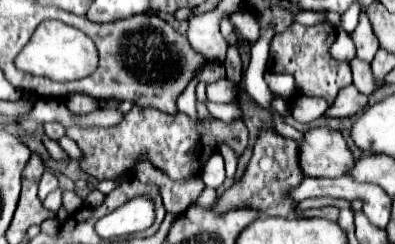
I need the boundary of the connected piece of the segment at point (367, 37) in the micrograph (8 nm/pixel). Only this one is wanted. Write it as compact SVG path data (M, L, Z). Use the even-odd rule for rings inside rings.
M360 20L358 28L354 32L350 32L354 44L356 44L356 52L358 52L358 58L366 60L366 62L372 62L376 50L378 50L378 38L374 36L372 32L372 26L368 20Z

